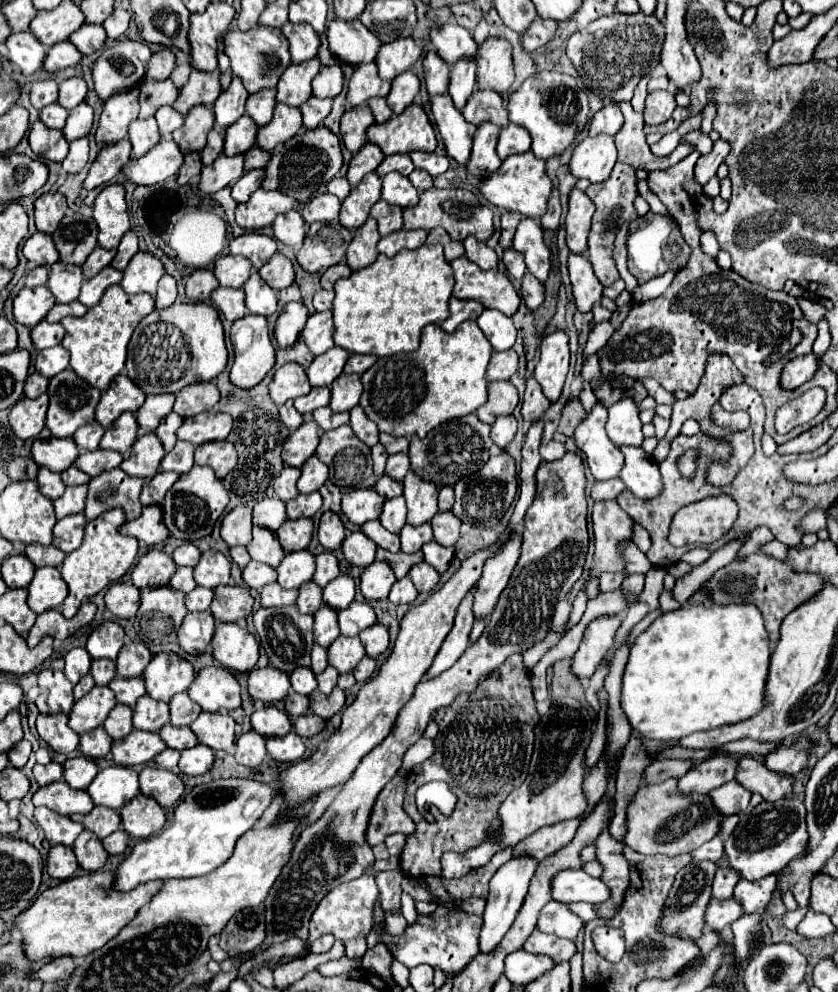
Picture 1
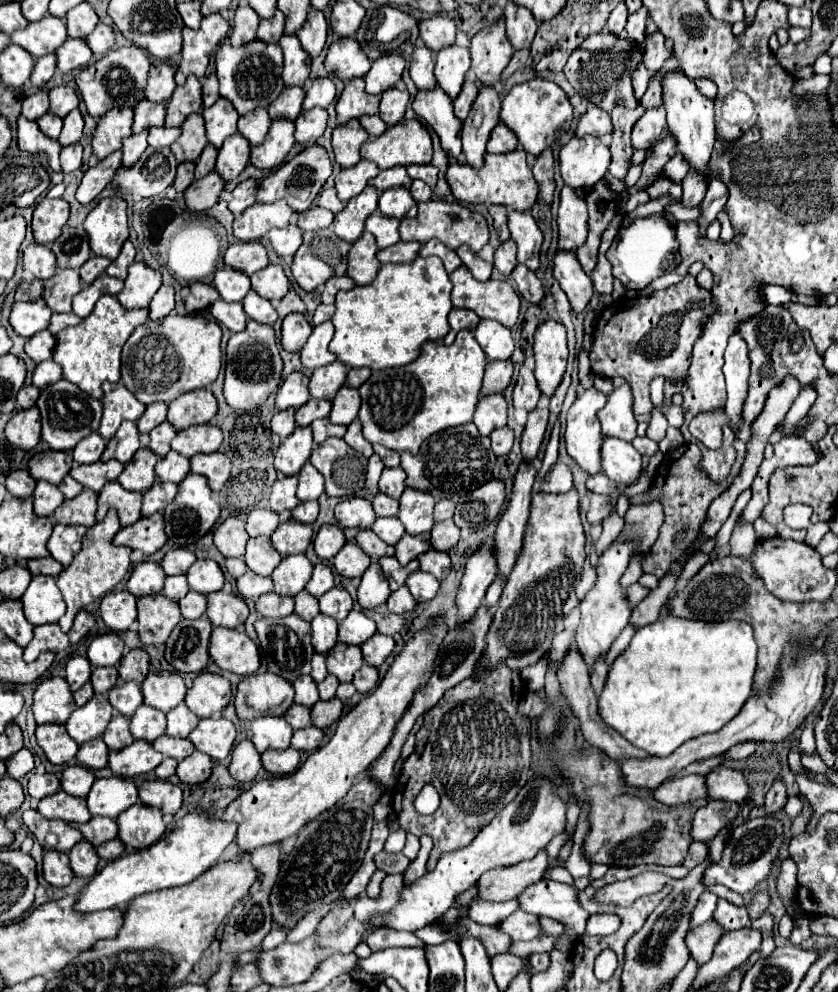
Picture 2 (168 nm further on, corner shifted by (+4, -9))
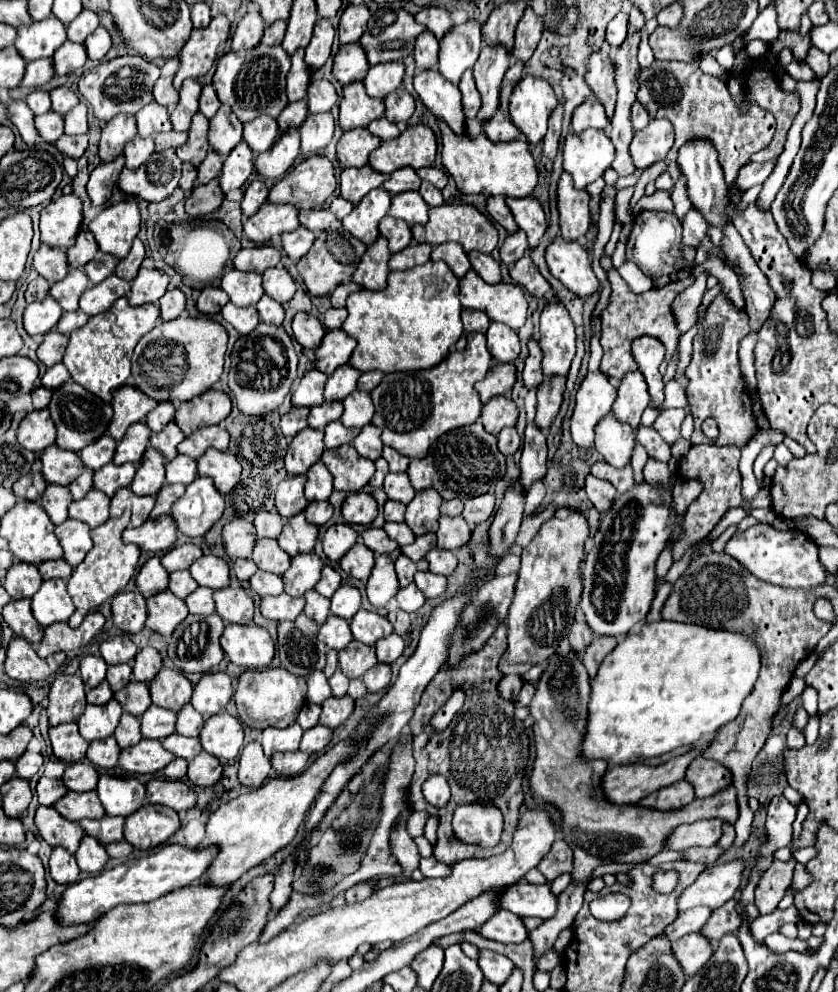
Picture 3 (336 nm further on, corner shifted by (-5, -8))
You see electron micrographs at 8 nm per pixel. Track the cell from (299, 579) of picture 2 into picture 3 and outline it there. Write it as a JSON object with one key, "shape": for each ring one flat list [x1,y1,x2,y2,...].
{"shape":[[301,553,291,559,291,567,283,573,285,593,291,597,301,597,317,585,321,579,323,561,315,553]]}

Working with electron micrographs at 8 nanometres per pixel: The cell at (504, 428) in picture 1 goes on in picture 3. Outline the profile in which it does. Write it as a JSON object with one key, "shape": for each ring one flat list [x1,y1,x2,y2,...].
{"shape":[[509,427,509,429,501,429,501,433,497,435,497,443,499,443,499,451,503,455,513,455,521,445,521,437,517,435,517,431,513,427]]}

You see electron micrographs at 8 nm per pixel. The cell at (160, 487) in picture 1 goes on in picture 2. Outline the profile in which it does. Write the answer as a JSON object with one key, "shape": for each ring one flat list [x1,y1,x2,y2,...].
{"shape":[[156,480,154,486,144,494,142,516,150,516,150,514,154,514,154,512,164,512,164,508,174,500,176,490,178,490,176,484]]}

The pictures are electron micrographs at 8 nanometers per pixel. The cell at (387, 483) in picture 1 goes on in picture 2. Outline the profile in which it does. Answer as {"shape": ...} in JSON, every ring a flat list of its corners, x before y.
{"shape":[[378,492,374,496,374,512,376,516,396,516,398,514,398,500,386,496,384,492]]}

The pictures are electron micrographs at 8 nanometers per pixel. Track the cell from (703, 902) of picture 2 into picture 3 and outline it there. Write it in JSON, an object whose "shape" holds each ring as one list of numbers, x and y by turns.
{"shape":[[693,907,685,913,679,913,679,917,671,925,667,925,661,931,661,935,665,935,669,941,677,941,687,933,699,931,703,927,703,923,709,919,709,915,711,915,711,911,707,907]]}

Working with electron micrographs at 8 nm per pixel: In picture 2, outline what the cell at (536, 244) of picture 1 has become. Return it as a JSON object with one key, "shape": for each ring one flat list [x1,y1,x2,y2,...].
{"shape":[[508,212,508,228,512,240,518,246,518,262,528,266,532,272,540,266,540,246,542,246,542,232,530,212]]}

